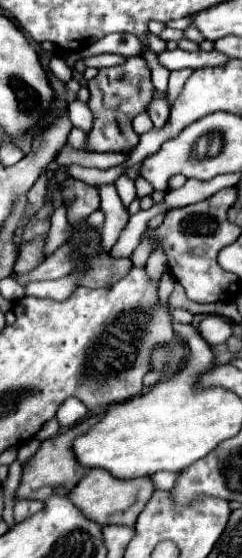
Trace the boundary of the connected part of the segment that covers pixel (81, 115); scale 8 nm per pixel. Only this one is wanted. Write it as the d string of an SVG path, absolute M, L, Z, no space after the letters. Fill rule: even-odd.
M72 101L70 105L68 105L68 115L70 115L70 121L76 125L76 127L80 127L80 129L84 129L84 131L90 131L92 129L92 111L88 109L88 105L86 103L82 103L82 101Z

